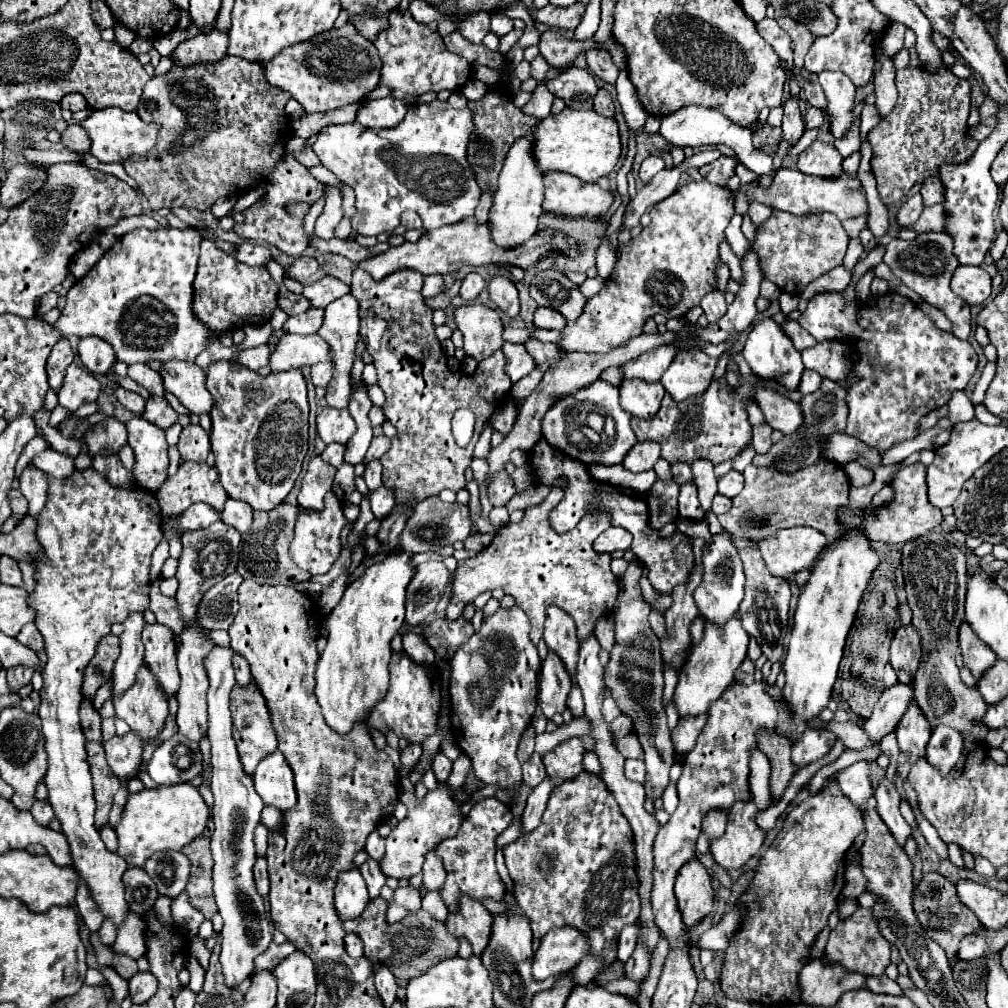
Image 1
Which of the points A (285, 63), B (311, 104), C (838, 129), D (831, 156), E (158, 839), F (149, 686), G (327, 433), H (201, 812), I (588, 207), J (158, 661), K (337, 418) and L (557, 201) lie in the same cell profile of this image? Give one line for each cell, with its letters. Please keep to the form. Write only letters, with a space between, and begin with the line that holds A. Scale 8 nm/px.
A B
C
D
E H
F
G K
I L
J

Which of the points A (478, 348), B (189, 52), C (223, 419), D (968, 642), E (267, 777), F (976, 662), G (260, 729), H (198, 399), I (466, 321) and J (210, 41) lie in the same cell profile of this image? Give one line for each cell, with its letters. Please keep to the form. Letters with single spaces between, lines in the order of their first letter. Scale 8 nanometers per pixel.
A I
B J
C
D F
E
G
H

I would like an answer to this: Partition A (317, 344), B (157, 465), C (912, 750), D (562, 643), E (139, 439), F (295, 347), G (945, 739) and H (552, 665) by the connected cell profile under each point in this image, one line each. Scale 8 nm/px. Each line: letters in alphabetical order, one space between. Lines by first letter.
A F
B E
C
D
G
H

